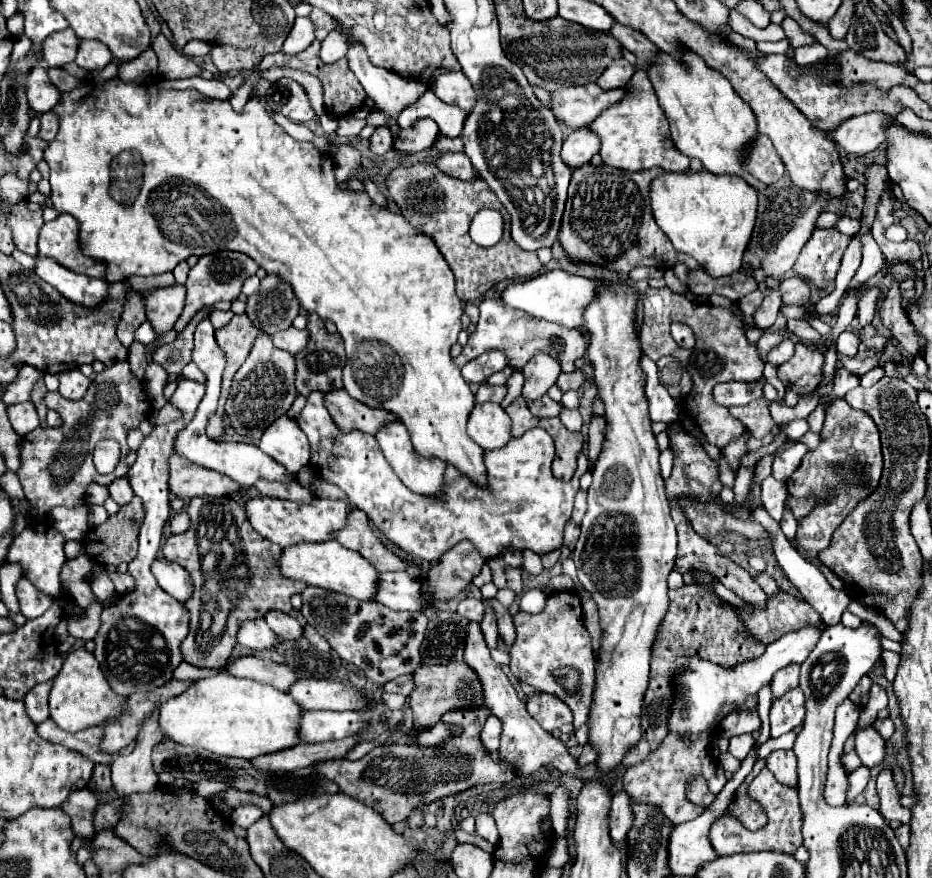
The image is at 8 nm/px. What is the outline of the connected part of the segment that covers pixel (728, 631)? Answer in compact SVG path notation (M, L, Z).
M685 584L679 590L669 590L669 610L661 622L659 634L653 644L653 660L651 660L651 680L649 688L643 698L643 714L641 714L641 730L643 738L637 744L637 748L631 748L625 756L623 764L635 766L643 762L667 736L665 732L665 718L669 712L669 696L671 696L671 678L683 666L683 656L697 654L709 662L721 664L721 666L733 666L749 658L761 656L765 646L755 644L753 638L747 636L745 628L737 624L737 616L733 616L731 606L719 604L719 600L705 592L703 588L697 588L693 584Z

